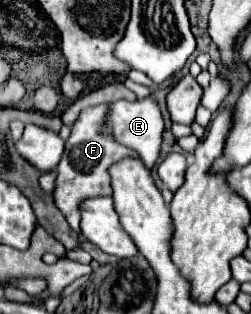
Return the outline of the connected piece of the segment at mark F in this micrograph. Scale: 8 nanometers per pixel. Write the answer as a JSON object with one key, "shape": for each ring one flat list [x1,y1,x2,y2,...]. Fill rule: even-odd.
{"shape":[[97,106,91,110,83,110,83,114,79,116,79,122,75,122,75,126,71,128,71,136,65,142,63,158,57,166,57,178,55,178,55,190,53,190,55,206,61,210,61,214,67,218,71,228,75,228,82,239,84,238,80,231,79,210,77,210,79,202,91,196,111,196,111,178,107,172,109,166,125,156,137,156,135,150,111,138,109,130,103,124,107,110,109,106]]}

